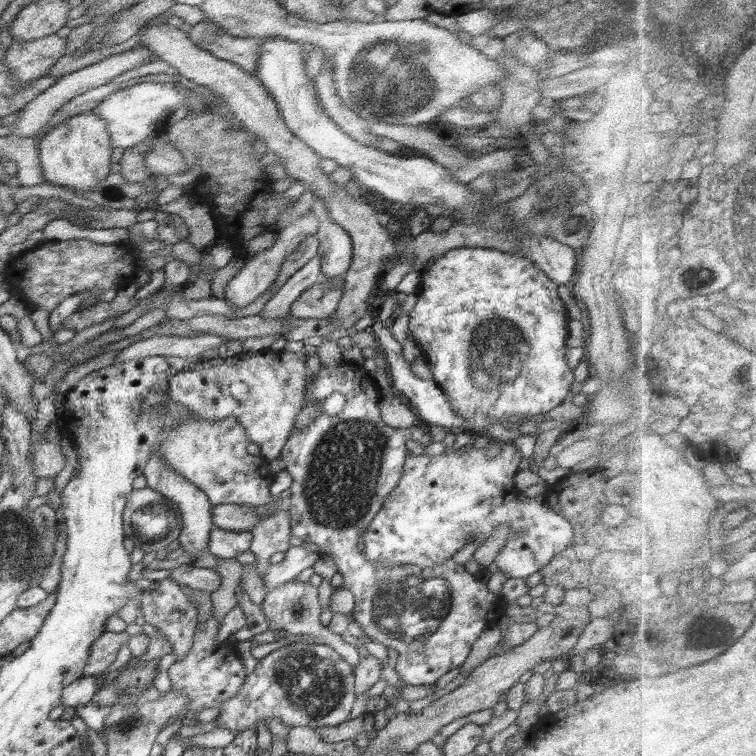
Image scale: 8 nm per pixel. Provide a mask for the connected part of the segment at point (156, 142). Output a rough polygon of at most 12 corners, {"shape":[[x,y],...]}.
{"shape":[[165,132],[152,136],[144,164],[153,176],[184,174],[184,156]]}

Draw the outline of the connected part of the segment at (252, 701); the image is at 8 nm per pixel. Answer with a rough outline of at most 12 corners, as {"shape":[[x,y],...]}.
{"shape":[[322,642],[258,661],[215,721],[236,735],[278,718],[351,720],[352,665]]}

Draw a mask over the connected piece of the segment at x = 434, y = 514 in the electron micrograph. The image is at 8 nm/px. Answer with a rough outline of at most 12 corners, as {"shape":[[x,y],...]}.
{"shape":[[511,441],[408,455],[360,535],[372,565],[442,564],[510,524],[494,562],[528,578],[573,541],[520,504]]}

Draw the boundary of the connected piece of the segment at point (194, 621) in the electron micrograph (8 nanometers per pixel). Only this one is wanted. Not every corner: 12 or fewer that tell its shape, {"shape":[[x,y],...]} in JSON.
{"shape":[[169,577],[144,590],[145,622],[172,644],[176,661],[194,642],[195,604]]}

